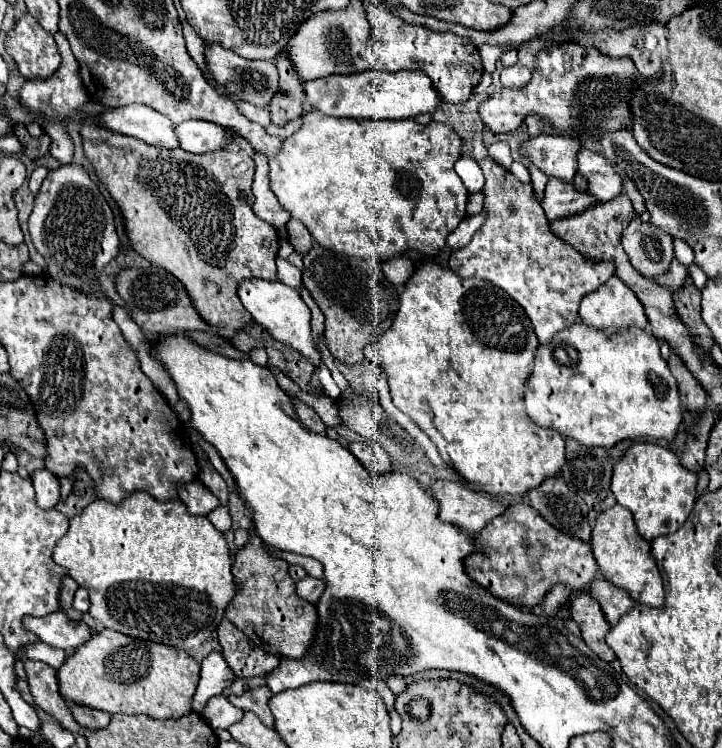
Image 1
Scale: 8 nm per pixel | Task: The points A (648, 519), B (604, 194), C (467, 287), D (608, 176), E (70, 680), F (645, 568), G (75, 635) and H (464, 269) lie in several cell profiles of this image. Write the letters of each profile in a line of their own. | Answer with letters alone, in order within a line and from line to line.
A
B D
C
E
F
G
H

